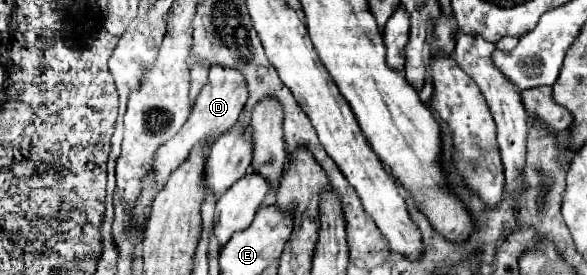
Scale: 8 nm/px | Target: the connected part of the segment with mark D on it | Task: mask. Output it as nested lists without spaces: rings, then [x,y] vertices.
[[[215,64],[211,70],[209,70],[209,78],[207,78],[207,84],[203,86],[201,94],[197,96],[195,100],[195,106],[193,106],[193,112],[189,116],[189,120],[183,124],[183,128],[177,132],[175,138],[171,138],[169,142],[165,142],[159,150],[157,150],[157,156],[155,156],[155,172],[147,178],[143,178],[143,192],[141,196],[137,198],[137,204],[133,208],[133,220],[135,222],[143,222],[149,208],[151,208],[151,202],[153,198],[157,196],[157,192],[165,186],[165,180],[169,178],[169,174],[189,156],[189,150],[205,140],[205,138],[211,138],[215,140],[217,136],[221,136],[223,132],[227,132],[229,128],[233,128],[237,122],[239,122],[239,114],[247,102],[247,82],[245,82],[245,76],[241,76],[241,72],[233,70],[233,68],[225,68],[223,64]]]

